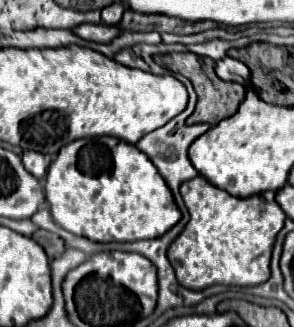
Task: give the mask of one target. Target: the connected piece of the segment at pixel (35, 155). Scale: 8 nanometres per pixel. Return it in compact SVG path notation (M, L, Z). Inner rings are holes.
M24 151L22 163L24 163L28 173L32 173L38 179L42 179L46 175L50 163L52 163L52 157L44 155L44 153L38 153L38 151Z

